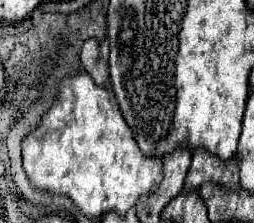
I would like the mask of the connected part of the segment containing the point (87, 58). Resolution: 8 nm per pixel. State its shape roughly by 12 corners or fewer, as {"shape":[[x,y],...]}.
{"shape":[[87,40],[81,66],[103,86],[109,82],[109,66],[101,60],[97,40]]}

